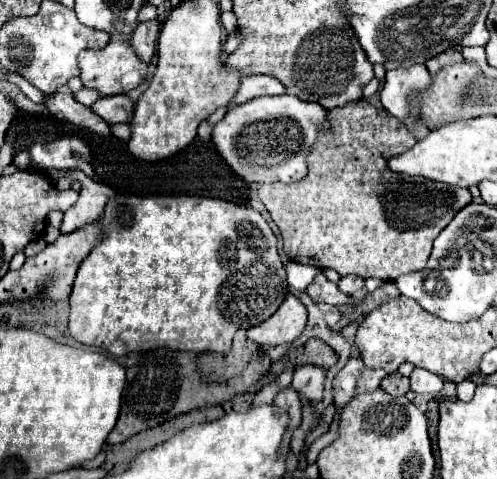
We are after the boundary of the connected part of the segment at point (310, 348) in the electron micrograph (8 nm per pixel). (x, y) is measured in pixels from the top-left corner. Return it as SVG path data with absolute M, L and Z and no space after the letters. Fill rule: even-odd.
M310 339L304 347L296 351L294 365L318 365L322 369L330 369L336 363L336 353L320 339Z

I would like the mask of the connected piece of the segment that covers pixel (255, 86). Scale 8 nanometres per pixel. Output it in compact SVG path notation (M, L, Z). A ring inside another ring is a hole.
M252 75L252 77L242 79L230 107L242 105L242 103L256 99L260 95L264 97L264 95L282 95L282 93L284 93L284 85L278 79L274 79L270 75Z

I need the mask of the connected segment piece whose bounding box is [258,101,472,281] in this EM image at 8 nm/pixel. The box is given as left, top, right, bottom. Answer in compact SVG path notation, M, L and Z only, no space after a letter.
M366 101L348 103L342 109L330 109L328 121L332 135L320 135L308 153L308 175L296 183L268 183L258 195L266 205L272 221L280 227L284 253L304 265L334 269L340 275L358 275L362 279L376 277L392 281L404 273L424 269L432 251L432 241L452 221L452 217L472 201L468 189L444 185L432 179L408 177L388 169L388 159L408 151L416 139L386 109L376 109Z

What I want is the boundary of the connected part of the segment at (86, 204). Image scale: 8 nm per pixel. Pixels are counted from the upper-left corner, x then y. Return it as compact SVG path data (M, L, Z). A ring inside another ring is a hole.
M73 169L70 173L72 173L76 181L80 181L82 191L80 191L78 203L64 213L64 221L62 221L62 225L60 225L60 231L62 231L62 233L72 233L74 229L84 227L86 223L96 221L96 219L102 215L104 205L106 205L112 197L118 195L118 191L114 191L112 187L108 187L108 185L104 185L104 183L92 181L92 179L86 177L80 169Z

